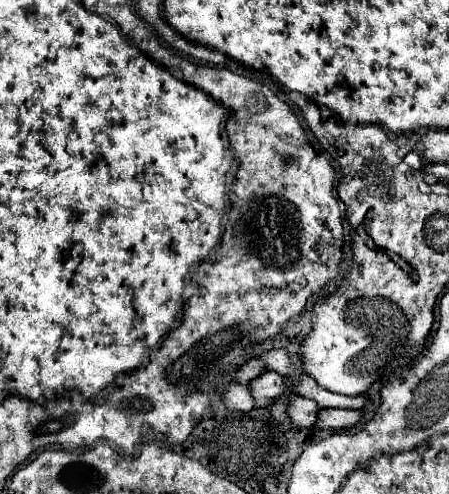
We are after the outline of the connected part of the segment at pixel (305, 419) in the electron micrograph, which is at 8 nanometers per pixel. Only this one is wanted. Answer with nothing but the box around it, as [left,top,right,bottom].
[288,395,318,427]

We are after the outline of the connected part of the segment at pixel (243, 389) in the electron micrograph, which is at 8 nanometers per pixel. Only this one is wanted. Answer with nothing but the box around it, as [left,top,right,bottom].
[222,383,254,411]

